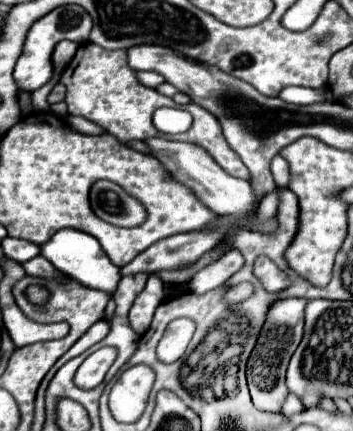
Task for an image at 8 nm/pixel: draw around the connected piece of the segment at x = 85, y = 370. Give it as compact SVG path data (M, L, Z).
M103 346L103 348L95 350L93 354L89 354L75 374L75 384L85 390L99 386L107 374L109 366L113 364L115 356L117 356L117 350L113 346Z

